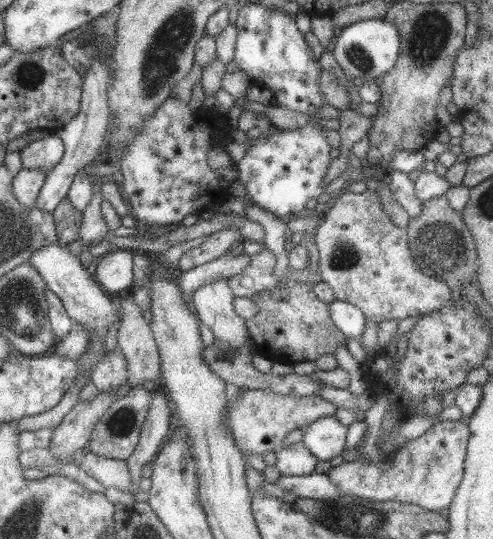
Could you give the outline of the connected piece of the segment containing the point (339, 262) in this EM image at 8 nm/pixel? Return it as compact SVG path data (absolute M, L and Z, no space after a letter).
M376 191L364 193L344 193L329 201L323 220L314 234L314 241L319 253L319 275L330 289L336 300L354 305L367 321L374 324L380 321L403 320L407 317L424 315L442 309L449 303L450 289L445 281L428 273L427 267L416 262L415 255L408 245L408 236L404 228L396 227L382 209Z

